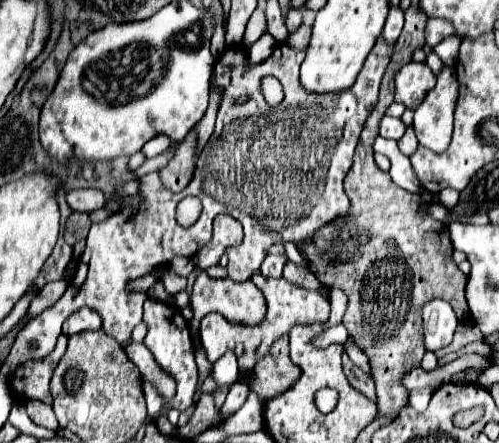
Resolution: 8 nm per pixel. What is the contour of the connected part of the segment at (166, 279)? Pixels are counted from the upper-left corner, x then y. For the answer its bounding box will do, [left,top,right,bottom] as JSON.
[161,271,187,295]

